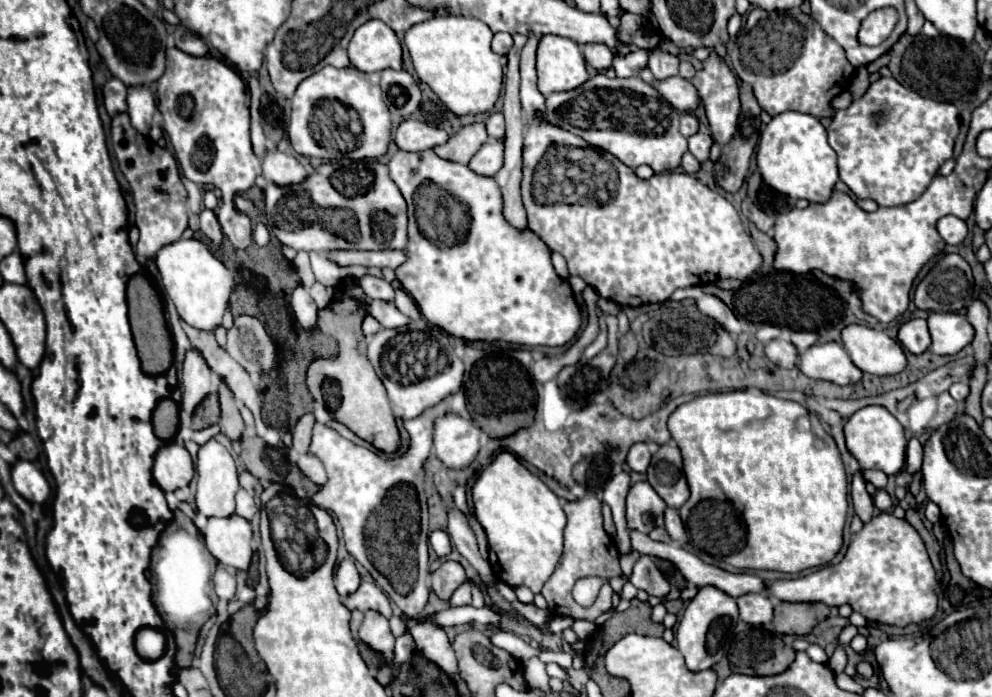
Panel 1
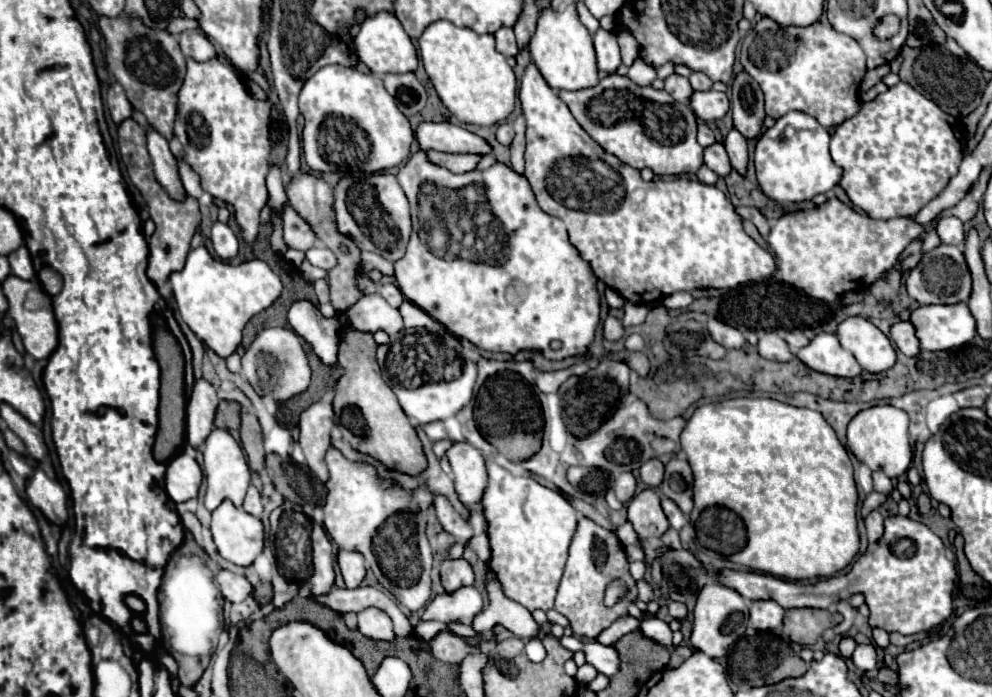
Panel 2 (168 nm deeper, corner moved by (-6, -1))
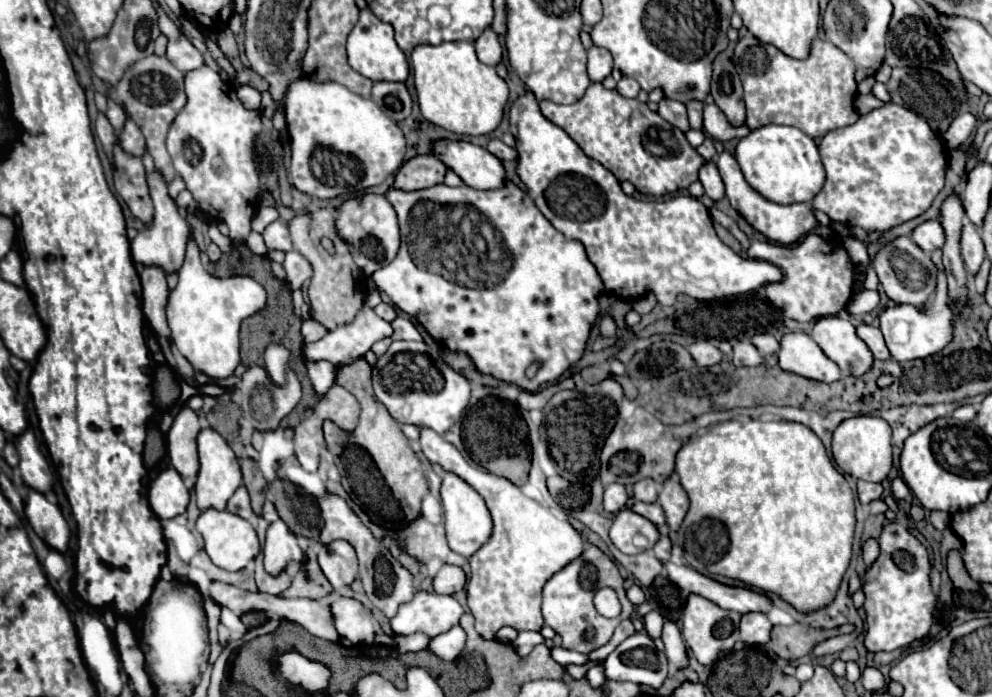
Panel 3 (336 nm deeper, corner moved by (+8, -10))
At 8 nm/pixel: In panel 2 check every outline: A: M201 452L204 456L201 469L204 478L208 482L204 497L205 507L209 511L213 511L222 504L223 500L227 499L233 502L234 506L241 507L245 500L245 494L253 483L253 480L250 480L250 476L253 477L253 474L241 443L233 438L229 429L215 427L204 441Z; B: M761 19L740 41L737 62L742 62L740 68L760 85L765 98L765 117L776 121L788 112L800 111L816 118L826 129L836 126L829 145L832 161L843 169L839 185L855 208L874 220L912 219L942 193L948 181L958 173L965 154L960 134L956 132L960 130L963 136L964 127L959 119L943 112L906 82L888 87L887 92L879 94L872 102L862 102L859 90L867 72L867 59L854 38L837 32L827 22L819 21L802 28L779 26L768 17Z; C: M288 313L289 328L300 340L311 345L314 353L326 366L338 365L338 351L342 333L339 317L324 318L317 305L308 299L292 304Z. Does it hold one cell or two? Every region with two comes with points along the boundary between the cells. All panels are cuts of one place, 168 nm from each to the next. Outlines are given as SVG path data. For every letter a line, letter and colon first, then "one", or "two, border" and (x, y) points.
A: one
B: two, border (862, 102), (854, 115), (848, 117), (836, 127)
C: one

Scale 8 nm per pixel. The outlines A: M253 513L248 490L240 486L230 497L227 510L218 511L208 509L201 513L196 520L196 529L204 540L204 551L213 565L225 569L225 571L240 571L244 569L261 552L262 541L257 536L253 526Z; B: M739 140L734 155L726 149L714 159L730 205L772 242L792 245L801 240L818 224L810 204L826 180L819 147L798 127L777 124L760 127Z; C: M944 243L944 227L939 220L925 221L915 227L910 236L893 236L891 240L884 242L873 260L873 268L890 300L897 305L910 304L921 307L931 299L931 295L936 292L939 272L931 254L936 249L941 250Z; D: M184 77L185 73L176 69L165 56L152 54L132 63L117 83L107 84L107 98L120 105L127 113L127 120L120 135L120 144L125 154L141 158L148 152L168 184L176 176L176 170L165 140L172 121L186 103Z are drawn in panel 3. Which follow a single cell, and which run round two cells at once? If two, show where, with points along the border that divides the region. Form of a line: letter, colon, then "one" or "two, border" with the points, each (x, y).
A: two, border (226, 510), (245, 518), (251, 523)
B: two, border (734, 155), (743, 178), (767, 200), (778, 204), (806, 202), (809, 205)
C: two, border (910, 235), (910, 238), (918, 246), (930, 254)
D: two, border (127, 118), (139, 128), (144, 137), (147, 151)

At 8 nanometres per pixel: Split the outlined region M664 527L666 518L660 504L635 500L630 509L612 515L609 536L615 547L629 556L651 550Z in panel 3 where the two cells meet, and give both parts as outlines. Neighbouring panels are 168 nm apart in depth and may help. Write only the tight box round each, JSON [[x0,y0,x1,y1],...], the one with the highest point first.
[[631,500,666,529],[610,508,661,556]]

